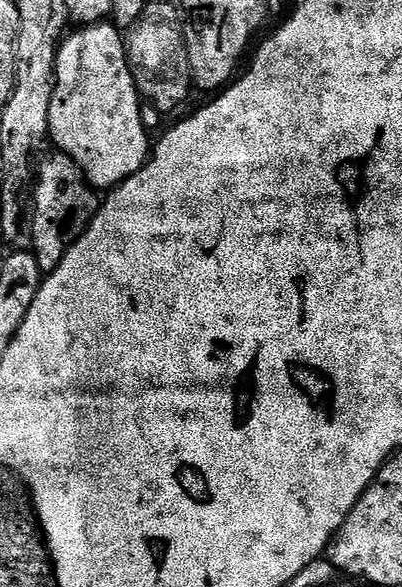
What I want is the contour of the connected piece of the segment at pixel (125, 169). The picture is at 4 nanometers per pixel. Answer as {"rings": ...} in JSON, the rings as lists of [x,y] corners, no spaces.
{"rings":[[[87,24],[76,30],[79,30],[76,34],[68,33],[64,37],[55,56],[55,91],[49,108],[49,138],[82,168],[83,175],[92,186],[114,188],[147,164],[149,131],[142,124],[139,90],[127,63],[127,47],[119,27],[114,24]]]}

